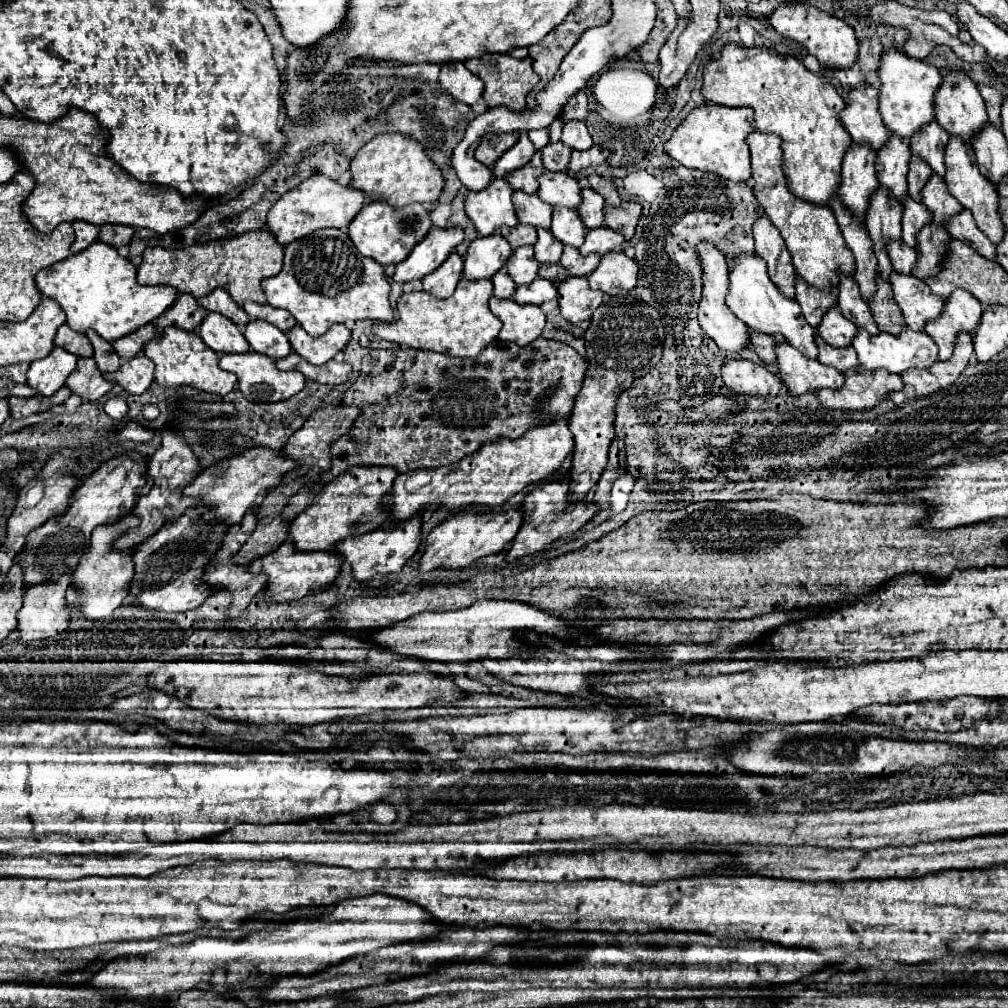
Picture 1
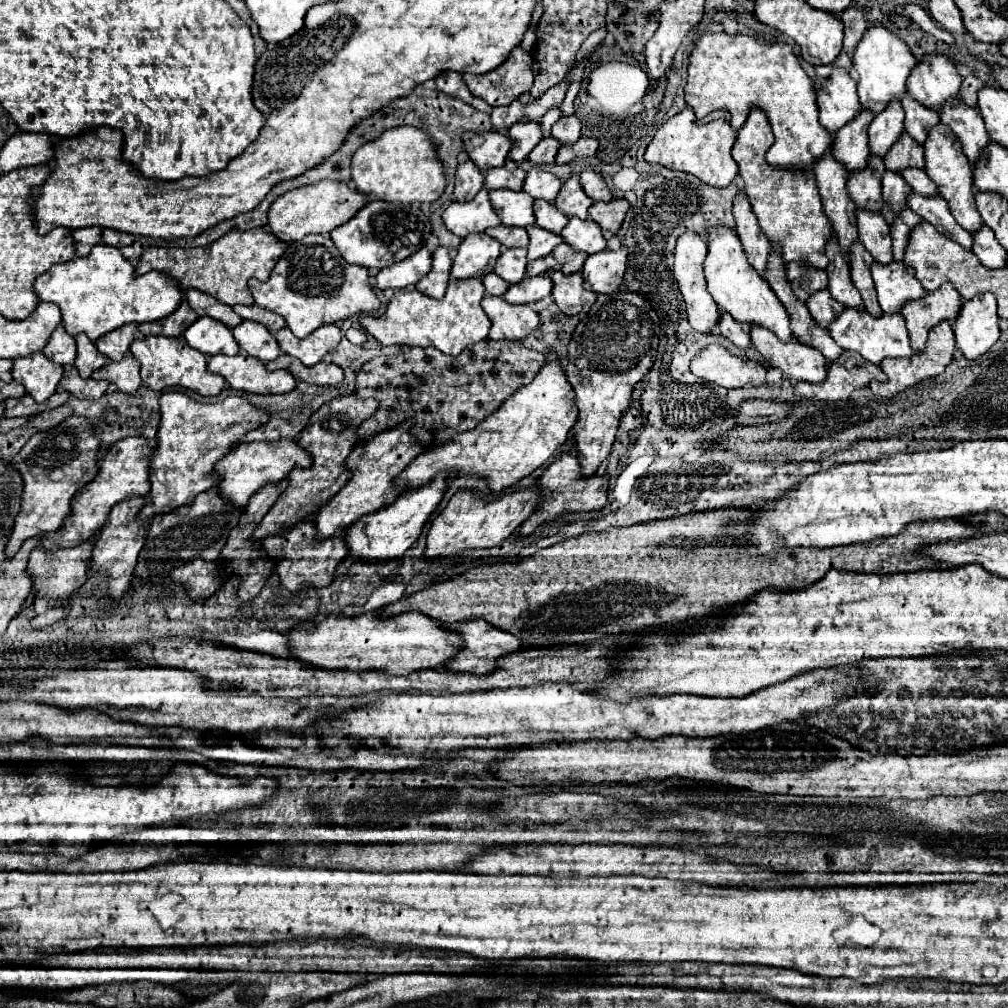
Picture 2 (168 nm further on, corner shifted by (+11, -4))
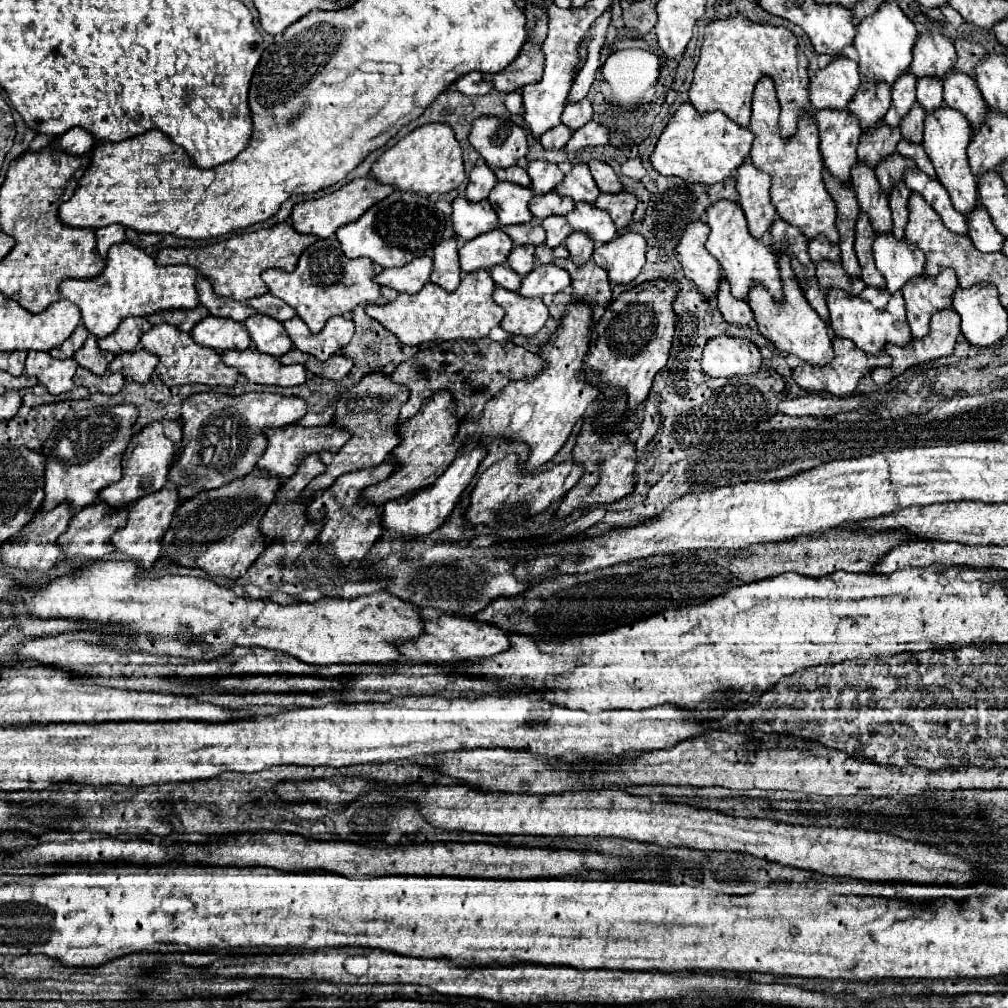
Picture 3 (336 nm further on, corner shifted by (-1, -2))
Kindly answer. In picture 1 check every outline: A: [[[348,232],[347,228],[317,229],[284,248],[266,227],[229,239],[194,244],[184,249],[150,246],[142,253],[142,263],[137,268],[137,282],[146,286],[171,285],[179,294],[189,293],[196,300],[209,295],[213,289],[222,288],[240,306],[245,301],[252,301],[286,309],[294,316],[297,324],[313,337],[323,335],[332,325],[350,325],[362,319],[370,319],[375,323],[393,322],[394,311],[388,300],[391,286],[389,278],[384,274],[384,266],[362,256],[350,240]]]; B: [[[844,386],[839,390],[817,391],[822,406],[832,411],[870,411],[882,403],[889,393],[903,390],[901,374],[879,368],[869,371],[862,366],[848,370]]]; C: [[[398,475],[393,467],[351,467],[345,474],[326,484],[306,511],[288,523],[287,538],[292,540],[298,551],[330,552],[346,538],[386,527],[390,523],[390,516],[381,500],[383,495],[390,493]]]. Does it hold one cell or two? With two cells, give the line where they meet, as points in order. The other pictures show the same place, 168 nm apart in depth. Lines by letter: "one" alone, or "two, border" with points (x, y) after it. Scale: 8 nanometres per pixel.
A: two, border (283, 248), (281, 269), (274, 276), (267, 276), (260, 283), (267, 303)
B: one
C: one

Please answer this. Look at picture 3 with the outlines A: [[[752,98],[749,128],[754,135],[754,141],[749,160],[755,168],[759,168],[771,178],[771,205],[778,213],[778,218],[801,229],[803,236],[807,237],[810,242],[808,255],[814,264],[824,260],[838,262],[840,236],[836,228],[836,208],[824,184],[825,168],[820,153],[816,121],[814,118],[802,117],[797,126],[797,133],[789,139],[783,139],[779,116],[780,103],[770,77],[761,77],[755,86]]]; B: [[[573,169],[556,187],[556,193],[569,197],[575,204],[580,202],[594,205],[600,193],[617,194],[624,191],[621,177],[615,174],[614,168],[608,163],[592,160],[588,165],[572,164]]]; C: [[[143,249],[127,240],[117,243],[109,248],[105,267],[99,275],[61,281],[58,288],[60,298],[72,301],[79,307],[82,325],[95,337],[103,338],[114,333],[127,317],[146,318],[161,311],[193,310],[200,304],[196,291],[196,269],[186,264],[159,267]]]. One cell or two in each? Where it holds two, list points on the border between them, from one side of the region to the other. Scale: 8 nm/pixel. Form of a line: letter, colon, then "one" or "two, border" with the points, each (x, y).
A: two, border (810, 242), (816, 236), (822, 234), (831, 244), (837, 245)
B: two, border (588, 165), (590, 175), (601, 192)
C: one

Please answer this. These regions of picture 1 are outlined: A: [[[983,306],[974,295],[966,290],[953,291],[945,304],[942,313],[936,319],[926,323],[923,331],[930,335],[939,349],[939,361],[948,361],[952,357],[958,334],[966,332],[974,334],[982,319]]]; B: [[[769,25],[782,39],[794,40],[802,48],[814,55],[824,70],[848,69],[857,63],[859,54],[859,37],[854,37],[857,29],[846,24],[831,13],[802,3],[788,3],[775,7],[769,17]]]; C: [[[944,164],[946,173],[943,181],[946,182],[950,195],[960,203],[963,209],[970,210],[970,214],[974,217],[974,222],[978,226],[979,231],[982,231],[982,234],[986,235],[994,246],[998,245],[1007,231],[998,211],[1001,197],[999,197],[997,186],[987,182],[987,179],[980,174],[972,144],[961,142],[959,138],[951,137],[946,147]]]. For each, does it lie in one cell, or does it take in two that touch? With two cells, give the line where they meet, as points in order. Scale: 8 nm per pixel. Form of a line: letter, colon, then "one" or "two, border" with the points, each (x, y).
A: one
B: one
C: one

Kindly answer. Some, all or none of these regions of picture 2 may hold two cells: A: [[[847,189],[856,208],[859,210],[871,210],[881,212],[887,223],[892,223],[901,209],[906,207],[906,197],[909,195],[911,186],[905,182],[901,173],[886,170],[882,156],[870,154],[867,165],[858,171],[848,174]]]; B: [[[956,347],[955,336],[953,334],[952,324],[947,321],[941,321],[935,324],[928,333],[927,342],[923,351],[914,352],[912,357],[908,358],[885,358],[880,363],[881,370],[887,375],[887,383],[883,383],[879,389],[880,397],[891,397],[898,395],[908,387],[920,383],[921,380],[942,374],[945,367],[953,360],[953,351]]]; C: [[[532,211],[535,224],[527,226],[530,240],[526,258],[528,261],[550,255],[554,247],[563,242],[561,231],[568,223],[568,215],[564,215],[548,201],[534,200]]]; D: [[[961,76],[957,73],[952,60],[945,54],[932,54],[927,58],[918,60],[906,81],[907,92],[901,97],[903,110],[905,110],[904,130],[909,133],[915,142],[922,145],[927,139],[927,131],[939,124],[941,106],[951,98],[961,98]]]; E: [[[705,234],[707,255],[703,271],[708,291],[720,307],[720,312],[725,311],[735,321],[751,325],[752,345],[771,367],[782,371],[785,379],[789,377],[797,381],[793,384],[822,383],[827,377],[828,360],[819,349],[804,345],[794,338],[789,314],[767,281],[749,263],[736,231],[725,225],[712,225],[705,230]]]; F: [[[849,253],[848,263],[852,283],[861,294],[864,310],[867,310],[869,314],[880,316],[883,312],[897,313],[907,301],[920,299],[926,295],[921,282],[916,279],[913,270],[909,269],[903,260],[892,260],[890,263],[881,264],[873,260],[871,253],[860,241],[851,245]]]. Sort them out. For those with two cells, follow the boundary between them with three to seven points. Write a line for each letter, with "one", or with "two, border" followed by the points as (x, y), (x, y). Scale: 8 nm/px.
A: two, border (886, 170), (880, 178), (883, 205), (879, 211)
B: one
C: two, border (534, 224), (547, 228), (560, 234)
D: two, border (907, 91), (912, 97), (939, 114)
E: two, border (751, 325), (764, 326), (783, 340), (787, 341), (793, 338)
F: two, border (873, 260), (870, 263), (870, 274), (878, 305), (883, 311)

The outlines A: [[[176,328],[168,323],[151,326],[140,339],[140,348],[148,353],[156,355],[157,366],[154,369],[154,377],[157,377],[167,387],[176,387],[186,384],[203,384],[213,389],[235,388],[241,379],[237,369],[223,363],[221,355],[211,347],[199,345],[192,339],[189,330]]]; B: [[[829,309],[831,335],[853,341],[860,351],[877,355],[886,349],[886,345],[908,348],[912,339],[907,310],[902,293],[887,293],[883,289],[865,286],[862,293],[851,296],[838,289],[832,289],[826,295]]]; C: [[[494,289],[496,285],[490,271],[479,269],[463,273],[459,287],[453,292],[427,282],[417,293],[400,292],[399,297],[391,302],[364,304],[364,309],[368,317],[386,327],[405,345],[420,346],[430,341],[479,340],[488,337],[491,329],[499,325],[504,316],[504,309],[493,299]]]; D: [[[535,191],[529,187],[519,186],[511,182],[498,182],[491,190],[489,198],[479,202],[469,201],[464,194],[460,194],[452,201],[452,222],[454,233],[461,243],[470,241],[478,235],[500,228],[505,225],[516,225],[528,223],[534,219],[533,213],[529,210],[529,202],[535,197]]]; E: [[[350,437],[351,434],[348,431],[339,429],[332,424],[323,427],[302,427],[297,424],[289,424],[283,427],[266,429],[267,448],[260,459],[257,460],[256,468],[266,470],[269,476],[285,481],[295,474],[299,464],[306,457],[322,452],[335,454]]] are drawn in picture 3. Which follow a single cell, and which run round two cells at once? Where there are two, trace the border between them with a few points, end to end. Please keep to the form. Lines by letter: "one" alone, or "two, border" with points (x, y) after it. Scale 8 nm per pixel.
A: one
B: one
C: one
D: two, border (488, 198), (491, 207), (498, 216), (500, 225)
E: one

